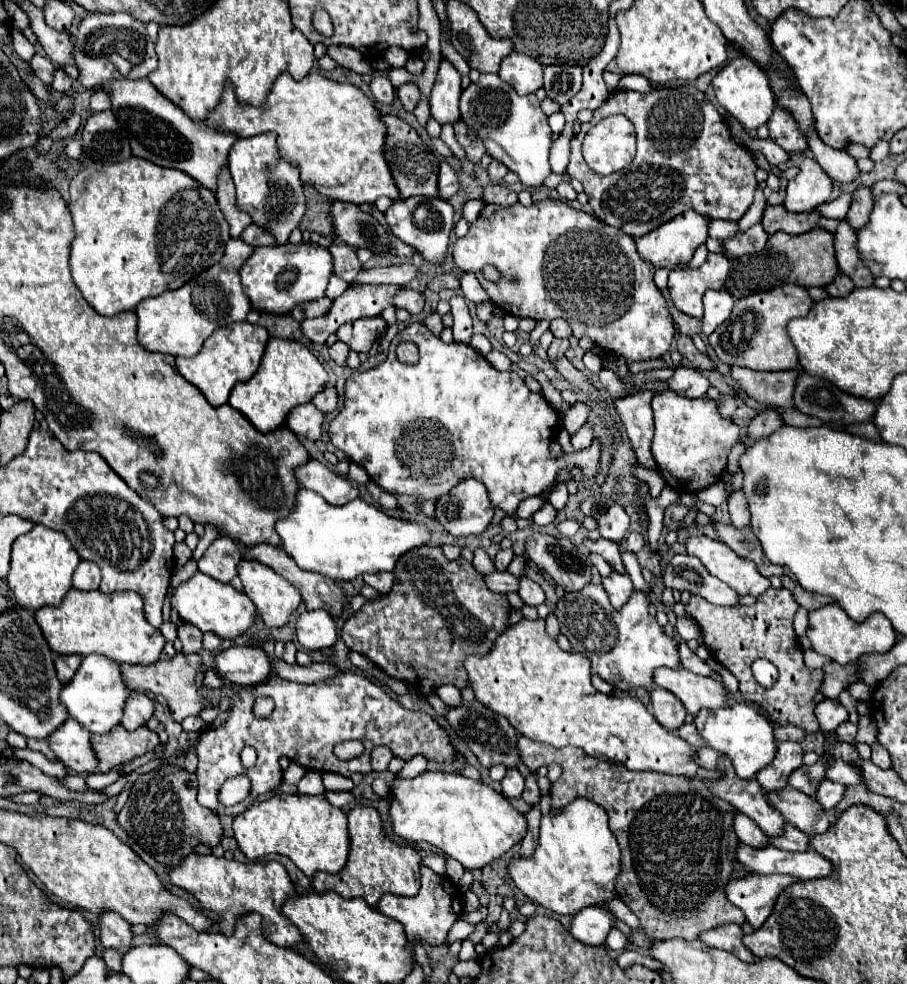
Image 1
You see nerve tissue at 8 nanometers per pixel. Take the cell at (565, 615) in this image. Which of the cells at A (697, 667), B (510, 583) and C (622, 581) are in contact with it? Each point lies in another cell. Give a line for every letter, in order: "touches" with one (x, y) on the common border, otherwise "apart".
A: touches (678, 652)
B: apart
C: touches (609, 600)

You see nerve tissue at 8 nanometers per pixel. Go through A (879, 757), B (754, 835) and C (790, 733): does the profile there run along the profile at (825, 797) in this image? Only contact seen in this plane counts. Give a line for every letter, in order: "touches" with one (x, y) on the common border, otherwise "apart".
A: apart
B: apart
C: apart

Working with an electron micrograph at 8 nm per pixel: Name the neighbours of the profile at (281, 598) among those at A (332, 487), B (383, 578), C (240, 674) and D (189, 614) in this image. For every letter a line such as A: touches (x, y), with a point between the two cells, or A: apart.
A: apart
B: apart
C: apart
D: touches (251, 601)

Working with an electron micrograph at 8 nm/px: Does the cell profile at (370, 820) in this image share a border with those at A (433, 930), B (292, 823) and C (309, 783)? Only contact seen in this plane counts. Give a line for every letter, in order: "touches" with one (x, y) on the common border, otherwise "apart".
A: touches (402, 895)
B: touches (347, 856)
C: apart

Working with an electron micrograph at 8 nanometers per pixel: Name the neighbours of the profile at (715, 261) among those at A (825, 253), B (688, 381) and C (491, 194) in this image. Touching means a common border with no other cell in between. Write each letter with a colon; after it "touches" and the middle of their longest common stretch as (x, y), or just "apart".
A: touches (728, 274)
B: apart
C: apart

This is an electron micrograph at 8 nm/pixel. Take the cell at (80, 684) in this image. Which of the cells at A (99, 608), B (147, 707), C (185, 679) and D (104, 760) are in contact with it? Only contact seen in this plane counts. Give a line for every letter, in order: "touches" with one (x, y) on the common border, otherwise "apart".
A: touches (102, 655)
B: touches (123, 708)
C: touches (122, 679)
D: touches (106, 731)

